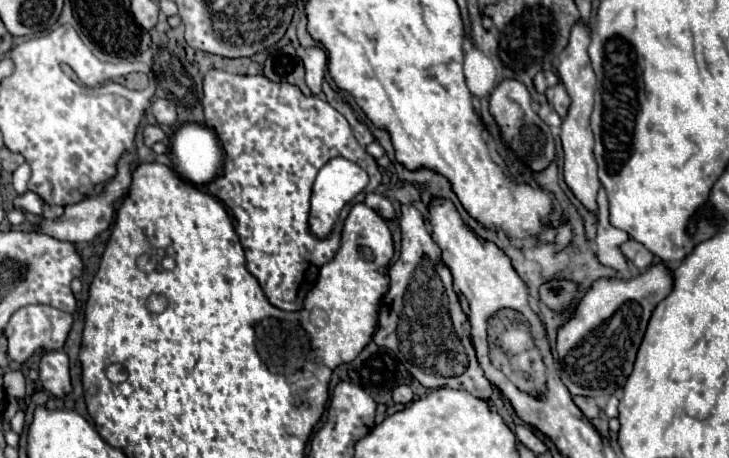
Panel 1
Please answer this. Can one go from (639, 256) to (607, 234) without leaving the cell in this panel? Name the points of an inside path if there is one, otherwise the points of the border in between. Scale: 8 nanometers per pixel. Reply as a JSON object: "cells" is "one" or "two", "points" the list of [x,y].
{"cells":"two","points":[[627,261],[627,258],[622,254],[621,245],[624,244],[624,242],[627,242],[630,238]]}

